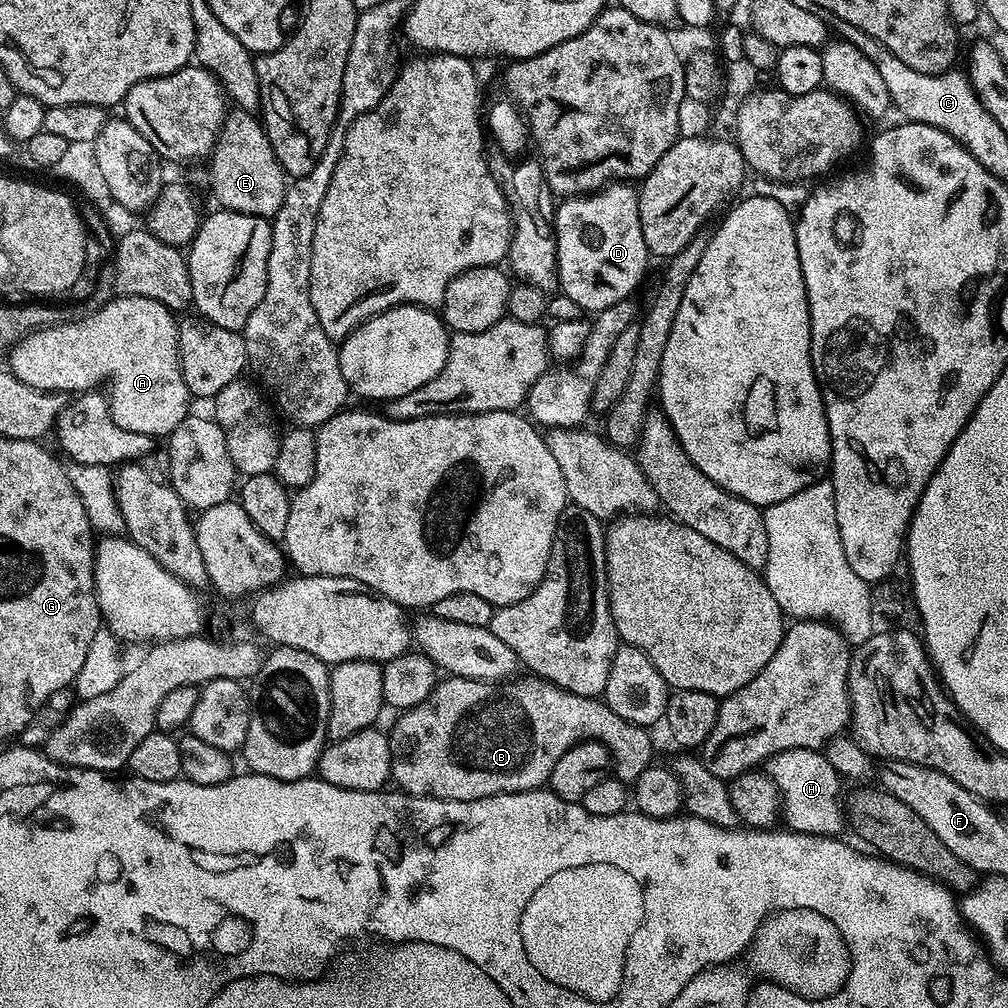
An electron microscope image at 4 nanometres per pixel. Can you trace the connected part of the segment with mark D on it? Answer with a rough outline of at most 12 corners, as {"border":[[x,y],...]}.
{"border":[[613,182],[554,208],[561,293],[599,314],[648,268],[640,197]]}

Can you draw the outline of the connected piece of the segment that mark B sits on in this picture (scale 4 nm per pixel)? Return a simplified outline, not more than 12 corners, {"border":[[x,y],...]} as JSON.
{"border":[[448,676],[388,732],[410,796],[534,792],[584,740],[629,786],[652,736],[603,699]]}

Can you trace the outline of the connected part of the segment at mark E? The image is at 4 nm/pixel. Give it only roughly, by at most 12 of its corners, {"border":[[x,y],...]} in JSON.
{"border":[[253,113],[225,115],[210,163],[221,209],[265,218],[286,173]]}

